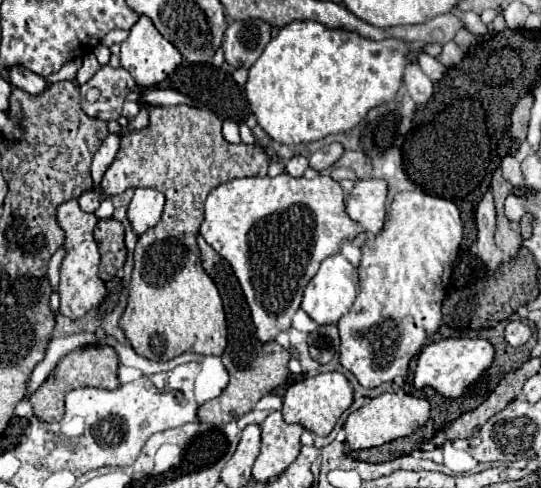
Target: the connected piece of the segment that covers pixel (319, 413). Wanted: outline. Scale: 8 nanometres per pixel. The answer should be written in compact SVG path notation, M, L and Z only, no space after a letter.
M338 371L318 373L314 377L306 377L288 387L288 391L284 395L282 415L284 415L286 423L298 423L316 435L328 435L334 429L340 415L350 405L352 405L352 387L350 387L348 379Z

